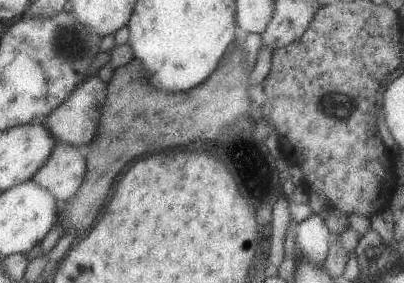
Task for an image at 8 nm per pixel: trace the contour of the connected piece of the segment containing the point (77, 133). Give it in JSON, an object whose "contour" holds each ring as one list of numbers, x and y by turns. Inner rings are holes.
{"contour":[[89,75,85,77,85,81,75,85,75,89,71,89,67,99,59,103,47,117,42,119,49,135,56,142,69,143,75,148,86,147,93,139,97,123,99,123,99,107,105,103,105,87,107,84,103,83,96,75]]}

